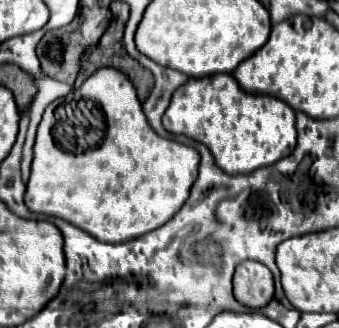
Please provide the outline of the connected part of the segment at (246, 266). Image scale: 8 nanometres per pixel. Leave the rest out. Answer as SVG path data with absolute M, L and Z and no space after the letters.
M244 261L234 273L234 297L250 309L262 309L274 297L274 277L258 261Z

